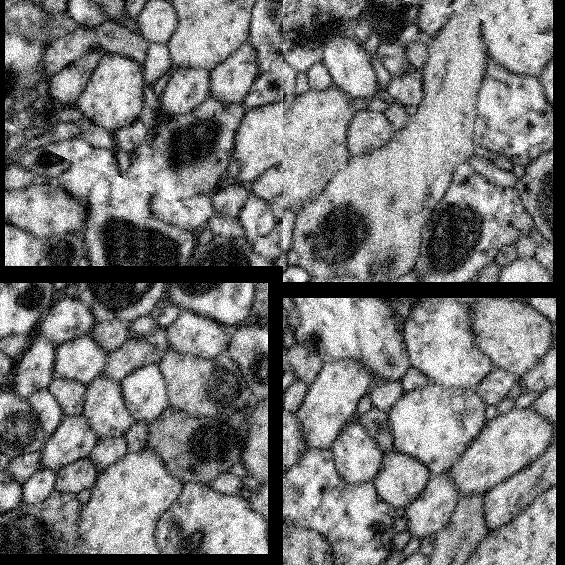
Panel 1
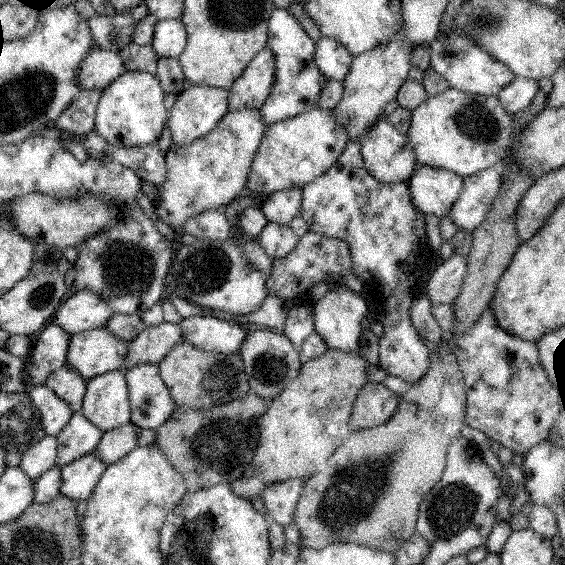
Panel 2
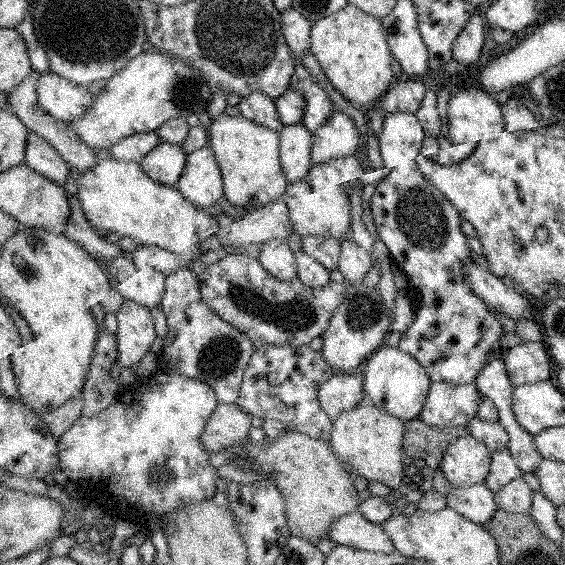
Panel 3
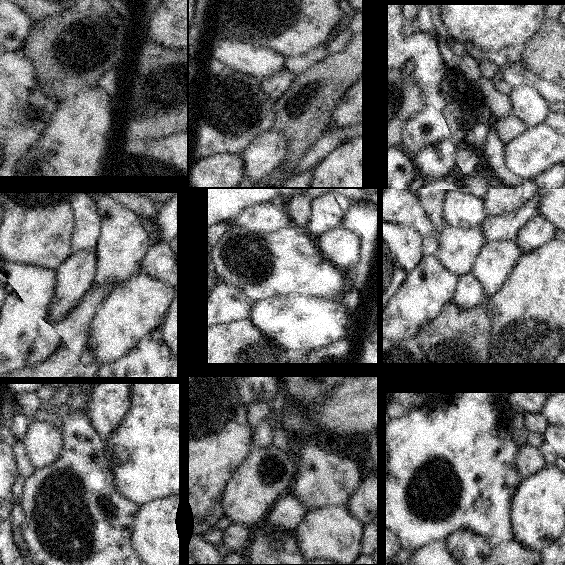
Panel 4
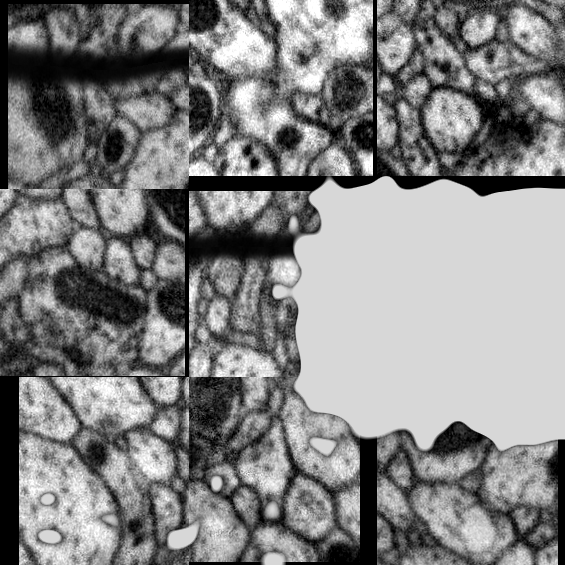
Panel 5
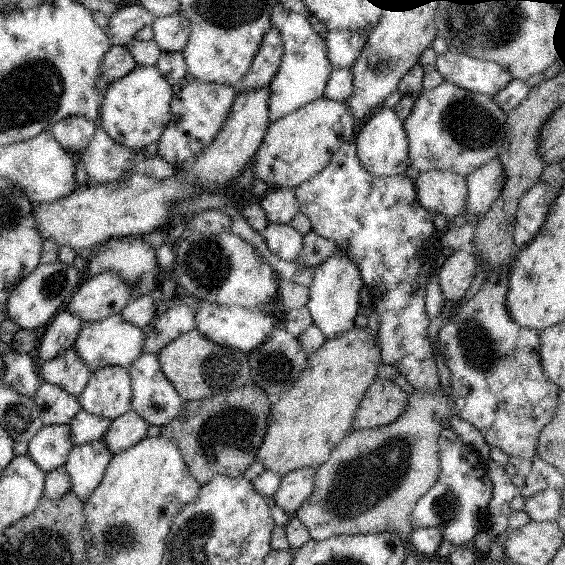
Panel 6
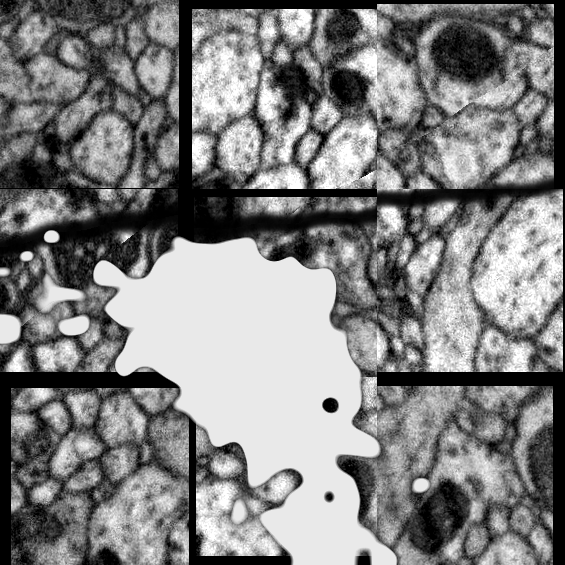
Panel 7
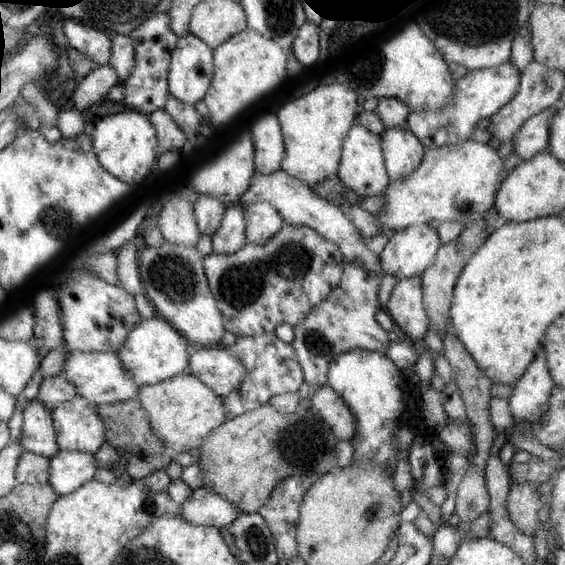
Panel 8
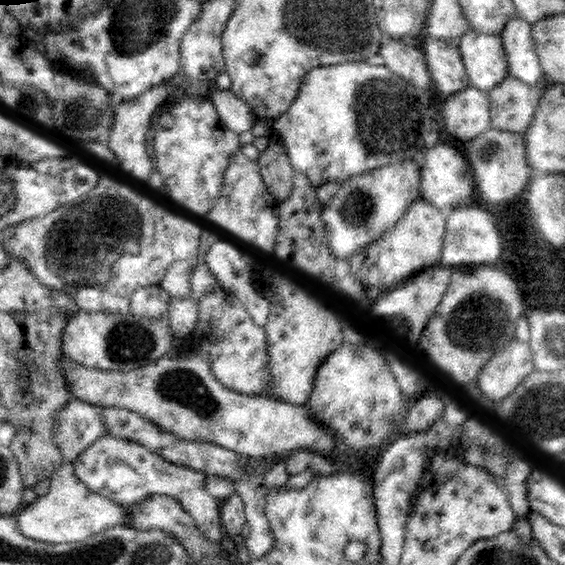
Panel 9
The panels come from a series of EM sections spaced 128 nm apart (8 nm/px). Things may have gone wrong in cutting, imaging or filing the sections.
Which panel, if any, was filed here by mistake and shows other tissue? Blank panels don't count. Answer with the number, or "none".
9

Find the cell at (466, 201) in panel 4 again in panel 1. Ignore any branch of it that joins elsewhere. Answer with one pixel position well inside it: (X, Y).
(49, 412)

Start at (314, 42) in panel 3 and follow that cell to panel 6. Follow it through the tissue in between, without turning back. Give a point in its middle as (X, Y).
(230, 4)

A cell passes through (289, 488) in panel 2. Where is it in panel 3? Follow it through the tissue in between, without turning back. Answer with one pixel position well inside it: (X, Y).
(353, 531)

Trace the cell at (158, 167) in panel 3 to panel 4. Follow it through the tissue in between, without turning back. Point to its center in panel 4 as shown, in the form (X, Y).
(217, 176)

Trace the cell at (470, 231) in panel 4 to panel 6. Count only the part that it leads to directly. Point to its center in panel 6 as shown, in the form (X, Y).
(49, 449)

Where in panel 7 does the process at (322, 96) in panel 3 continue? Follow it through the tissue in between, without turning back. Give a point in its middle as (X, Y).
(281, 106)

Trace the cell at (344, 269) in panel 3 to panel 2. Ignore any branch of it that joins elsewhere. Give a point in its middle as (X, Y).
(211, 225)

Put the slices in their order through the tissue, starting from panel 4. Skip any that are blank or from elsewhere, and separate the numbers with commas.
4, 6, 2, 1, 7, 5, 8, 3

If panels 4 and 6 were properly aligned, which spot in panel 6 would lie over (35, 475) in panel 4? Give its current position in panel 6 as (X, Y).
(451, 295)

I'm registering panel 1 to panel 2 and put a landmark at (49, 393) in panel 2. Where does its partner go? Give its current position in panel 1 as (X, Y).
(50, 387)

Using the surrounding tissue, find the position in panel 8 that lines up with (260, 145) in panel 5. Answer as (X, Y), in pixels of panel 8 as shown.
(93, 292)

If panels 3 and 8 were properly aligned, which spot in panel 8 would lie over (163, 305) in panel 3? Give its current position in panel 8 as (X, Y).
(379, 288)

